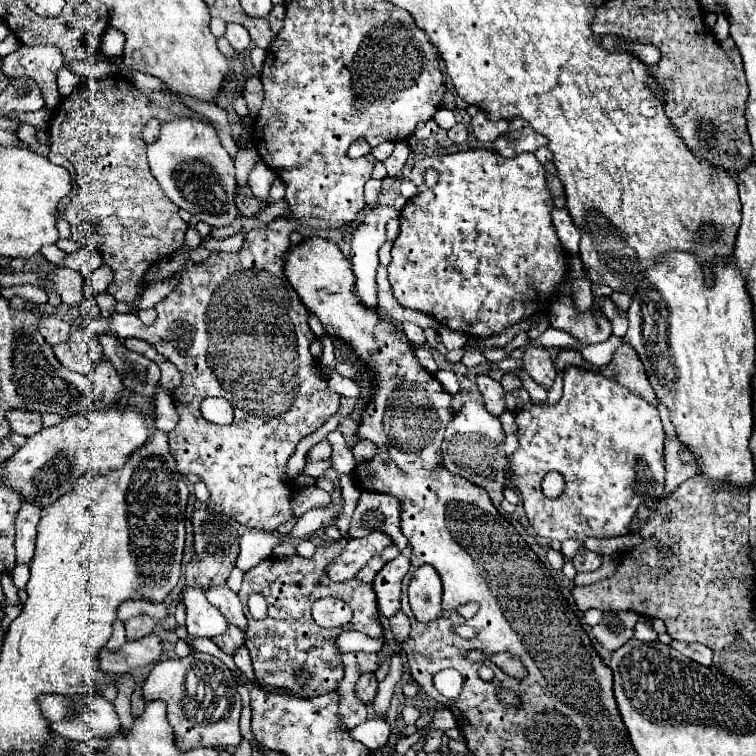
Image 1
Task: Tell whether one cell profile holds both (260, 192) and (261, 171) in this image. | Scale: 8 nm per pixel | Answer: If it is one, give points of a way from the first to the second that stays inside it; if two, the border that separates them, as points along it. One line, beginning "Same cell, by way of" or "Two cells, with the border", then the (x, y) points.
Same cell, by way of (262, 182)

